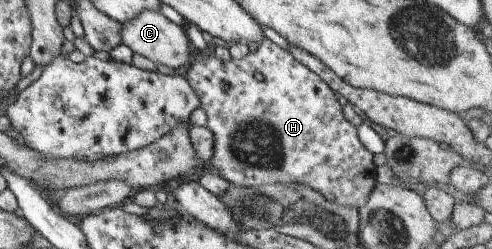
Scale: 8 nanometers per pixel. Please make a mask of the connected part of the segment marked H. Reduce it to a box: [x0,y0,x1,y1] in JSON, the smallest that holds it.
[185,38,375,209]

